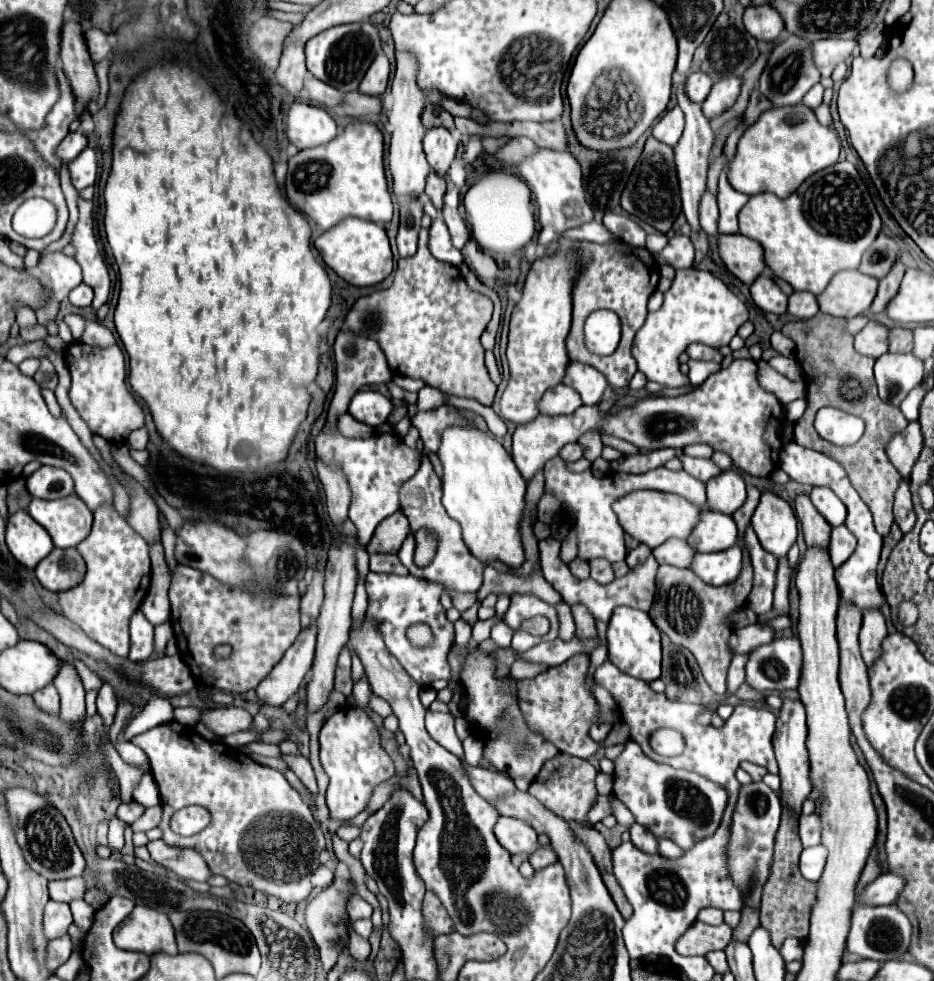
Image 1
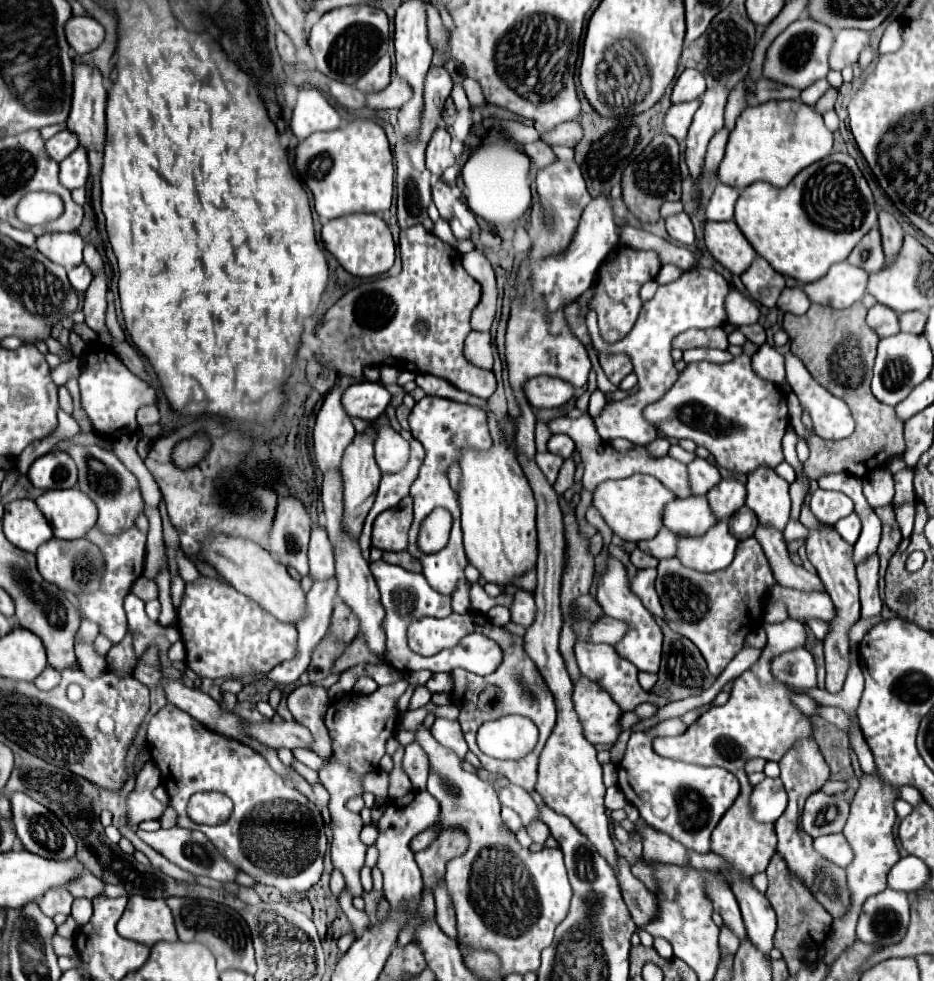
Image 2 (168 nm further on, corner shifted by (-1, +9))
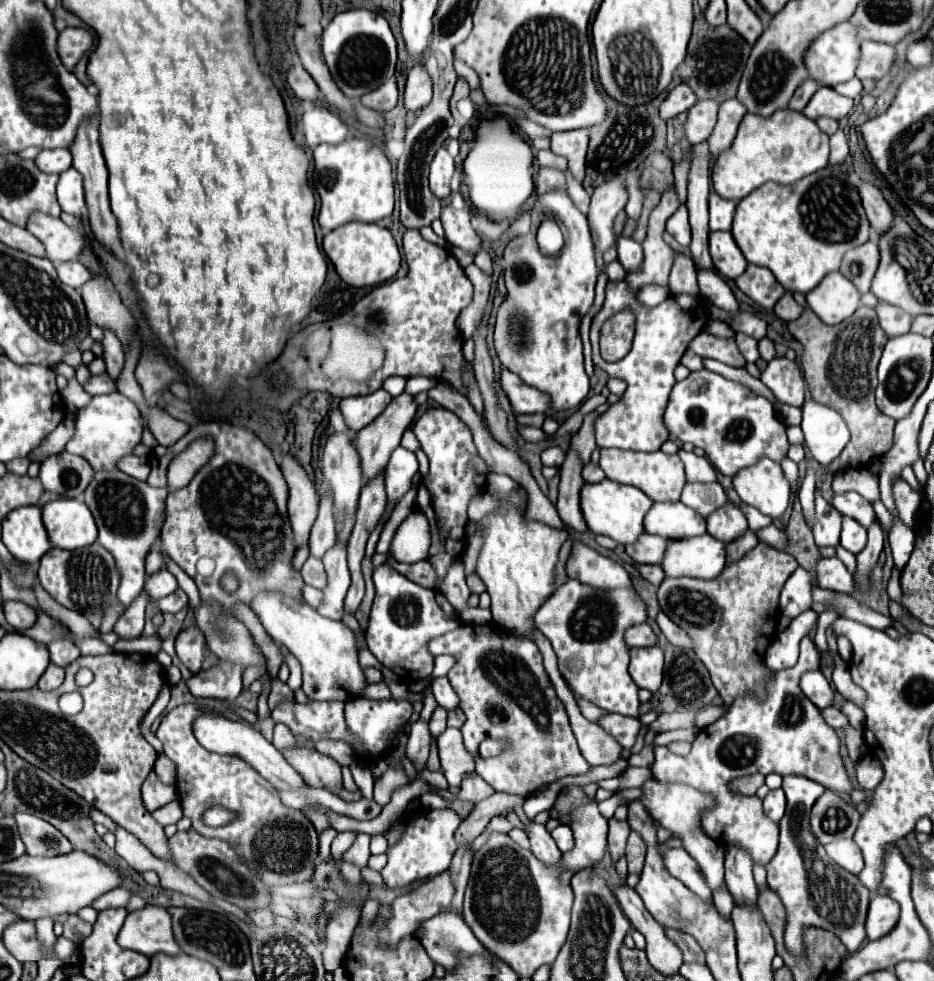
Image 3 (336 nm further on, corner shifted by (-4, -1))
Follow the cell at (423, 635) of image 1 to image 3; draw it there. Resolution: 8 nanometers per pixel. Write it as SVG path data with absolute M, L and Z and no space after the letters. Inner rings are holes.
M496 623L460 625L428 643L430 655L450 653L458 663L450 669L448 679L460 697L460 709L466 715L462 725L464 745L474 755L476 773L496 791L530 797L542 785L562 777L577 776L590 771L582 757L574 733L568 723L564 705L554 693L548 673L542 665L542 653L536 643L516 637ZM486 737L508 737L512 749L500 757L482 759L478 745Z

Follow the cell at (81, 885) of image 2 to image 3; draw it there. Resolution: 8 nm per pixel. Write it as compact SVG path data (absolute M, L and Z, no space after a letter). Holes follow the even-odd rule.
M112 889L112 891L104 893L100 899L96 899L96 901L92 903L92 907L94 907L96 911L110 909L110 907L126 907L128 899L130 899L130 891L126 891L126 889Z

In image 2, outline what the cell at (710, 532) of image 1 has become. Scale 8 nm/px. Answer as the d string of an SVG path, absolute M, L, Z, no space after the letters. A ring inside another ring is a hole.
M705 495L669 501L663 509L661 519L663 519L663 525L679 537L701 535L711 525L717 523L715 515L709 509Z

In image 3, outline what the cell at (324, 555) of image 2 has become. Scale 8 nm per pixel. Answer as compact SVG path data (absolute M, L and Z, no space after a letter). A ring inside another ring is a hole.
M326 489L320 499L320 511L318 519L310 533L310 555L316 559L322 559L328 549L332 549L336 543L336 529L334 529L334 509L330 491Z

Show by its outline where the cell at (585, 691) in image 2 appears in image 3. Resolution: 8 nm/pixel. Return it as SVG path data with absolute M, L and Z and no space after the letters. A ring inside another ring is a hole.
M608 713L604 717L598 719L598 725L604 727L606 731L610 731L610 735L626 749L630 751L630 747L634 745L636 741L636 735L642 727L642 723L634 717L622 717L618 713Z

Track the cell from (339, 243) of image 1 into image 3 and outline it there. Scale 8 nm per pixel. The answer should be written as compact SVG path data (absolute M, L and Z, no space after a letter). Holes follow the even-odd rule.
M376 223L342 225L324 237L322 247L328 259L334 263L340 279L352 287L374 287L392 279L398 273L402 259L392 233Z

